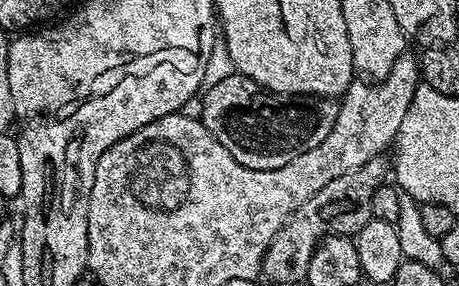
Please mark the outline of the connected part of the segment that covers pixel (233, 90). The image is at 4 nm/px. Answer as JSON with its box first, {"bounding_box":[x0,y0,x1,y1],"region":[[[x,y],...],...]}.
{"bounding_box":[198,73,340,171],"region":[[[239,73],[225,75],[222,81],[211,84],[207,90],[203,92],[204,104],[198,112],[200,122],[224,146],[226,153],[234,157],[234,161],[259,171],[278,169],[294,161],[294,157],[314,149],[314,145],[322,145],[322,141],[330,137],[330,129],[334,129],[334,121],[340,112],[336,99],[321,99],[315,95],[279,95],[276,91],[259,87],[254,80]]]}

